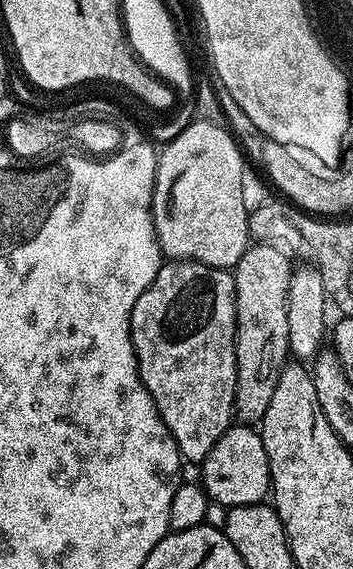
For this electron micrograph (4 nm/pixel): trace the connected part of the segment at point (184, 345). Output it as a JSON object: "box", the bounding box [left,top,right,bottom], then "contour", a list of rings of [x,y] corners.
{"box":[131,260,235,463],"contour":[[[167,260],[157,276],[133,304],[131,339],[139,365],[139,375],[157,404],[165,428],[173,436],[180,455],[188,463],[202,463],[213,444],[221,440],[235,418],[235,280],[231,270],[218,270],[200,262]]]}

